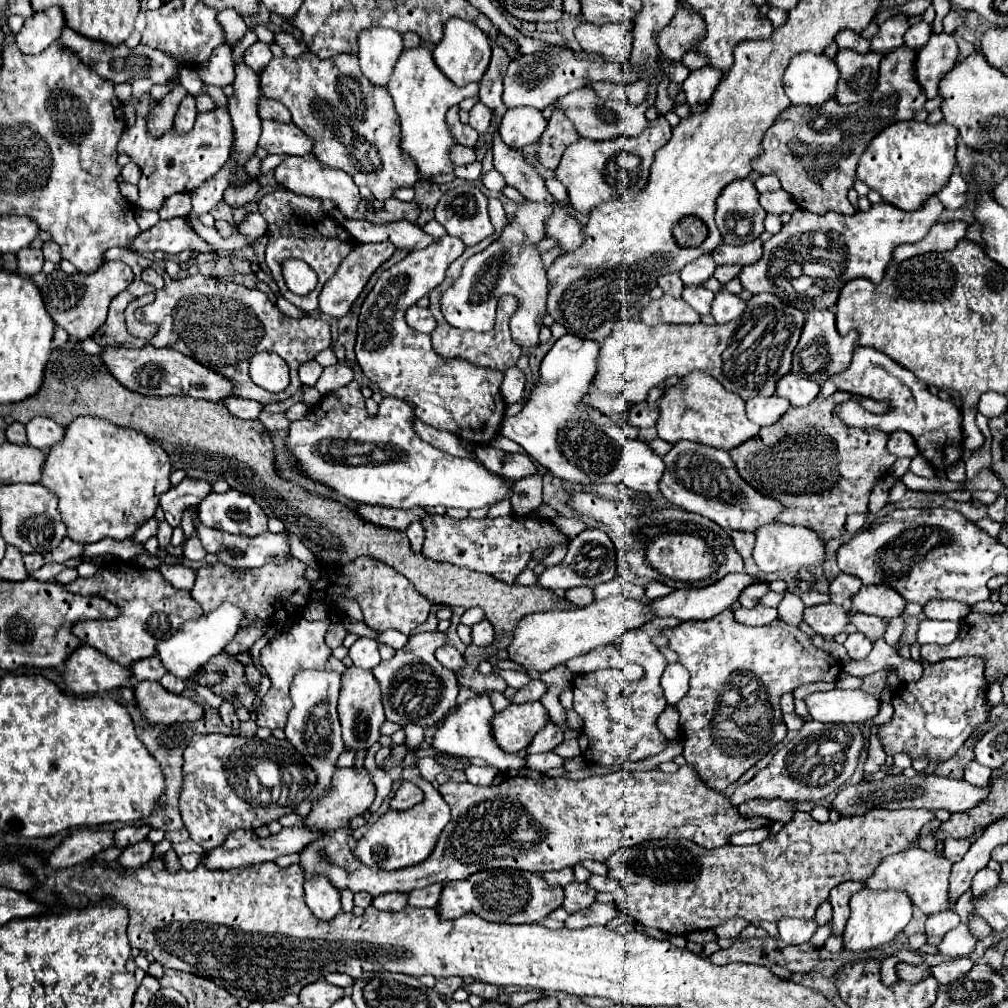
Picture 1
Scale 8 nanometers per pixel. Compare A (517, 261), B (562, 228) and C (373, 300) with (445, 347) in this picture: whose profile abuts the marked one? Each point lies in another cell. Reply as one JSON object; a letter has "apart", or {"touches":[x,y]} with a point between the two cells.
{"A":{"touches":[495,313]},"B":"apart","C":{"touches":[462,358]}}

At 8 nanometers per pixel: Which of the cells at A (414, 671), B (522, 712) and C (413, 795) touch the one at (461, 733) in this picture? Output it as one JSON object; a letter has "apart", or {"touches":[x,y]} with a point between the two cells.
{"A":{"touches":[447,714]},"B":{"touches":[495,739]},"C":"apart"}

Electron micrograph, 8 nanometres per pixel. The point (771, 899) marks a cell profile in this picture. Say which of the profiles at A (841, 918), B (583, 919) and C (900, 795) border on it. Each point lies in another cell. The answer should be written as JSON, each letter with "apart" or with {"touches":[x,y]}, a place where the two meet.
{"A":{"touches":[842,882]},"B":{"touches":[617,906]},"C":{"touches":[889,809]}}

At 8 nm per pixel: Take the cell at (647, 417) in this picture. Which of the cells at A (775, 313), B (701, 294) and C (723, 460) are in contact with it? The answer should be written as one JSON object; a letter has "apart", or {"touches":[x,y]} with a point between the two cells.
{"A":{"touches":[646,395]},"B":"apart","C":"apart"}

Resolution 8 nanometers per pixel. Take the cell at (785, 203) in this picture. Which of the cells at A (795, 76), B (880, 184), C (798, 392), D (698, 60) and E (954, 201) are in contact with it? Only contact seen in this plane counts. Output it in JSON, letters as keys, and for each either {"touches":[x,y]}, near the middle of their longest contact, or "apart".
{"A":"apart","B":"apart","C":"apart","D":"apart","E":"apart"}

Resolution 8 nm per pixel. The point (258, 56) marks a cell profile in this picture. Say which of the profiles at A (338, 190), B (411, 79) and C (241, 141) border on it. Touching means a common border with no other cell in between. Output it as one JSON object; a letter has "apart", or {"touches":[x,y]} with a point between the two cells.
{"A":"apart","B":"apart","C":{"touches":[251,69]}}

